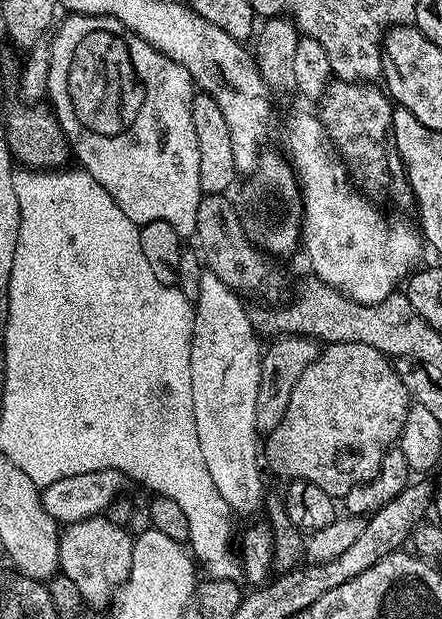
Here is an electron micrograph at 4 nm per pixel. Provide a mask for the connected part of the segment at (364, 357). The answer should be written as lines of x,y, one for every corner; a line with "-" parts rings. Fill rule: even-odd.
361,342
326,345
318,358
297,378
297,386
293,386
281,426
266,437
266,467
268,464
277,475
284,476
284,481
313,482
313,486
321,486
325,494
336,498
347,496
349,490
373,479
383,455
396,447
412,403
407,387
395,373
394,363
381,350
373,350
373,346
365,346

